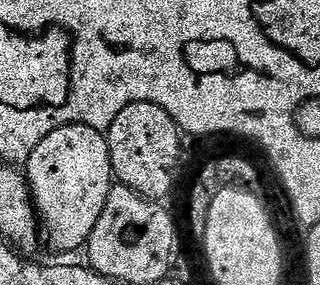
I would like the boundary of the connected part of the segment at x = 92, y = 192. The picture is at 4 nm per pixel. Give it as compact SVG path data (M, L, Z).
M89 125L58 127L58 131L50 131L50 135L46 135L46 139L42 139L42 143L38 143L38 147L34 147L34 151L28 156L26 176L43 232L44 229L48 232L49 243L64 253L71 249L83 250L91 239L96 224L102 219L102 211L108 203L114 184L112 155L107 136Z

